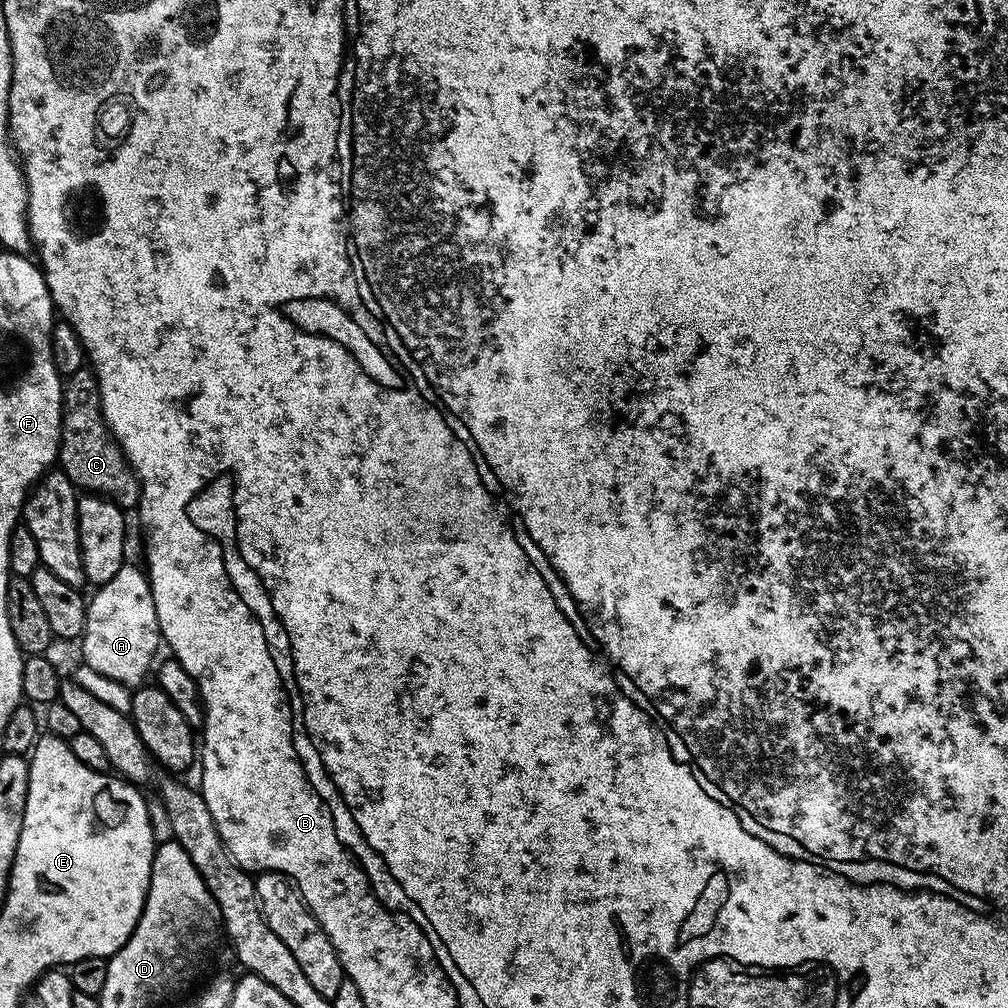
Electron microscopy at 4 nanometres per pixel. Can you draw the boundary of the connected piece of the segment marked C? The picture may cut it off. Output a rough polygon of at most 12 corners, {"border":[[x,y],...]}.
{"border":[[91,367],[67,376],[59,471],[135,509],[140,480]]}

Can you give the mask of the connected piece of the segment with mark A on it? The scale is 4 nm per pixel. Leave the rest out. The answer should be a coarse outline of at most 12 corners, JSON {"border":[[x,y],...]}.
{"border":[[125,562],[87,601],[86,667],[130,690],[162,648],[148,573]]}

